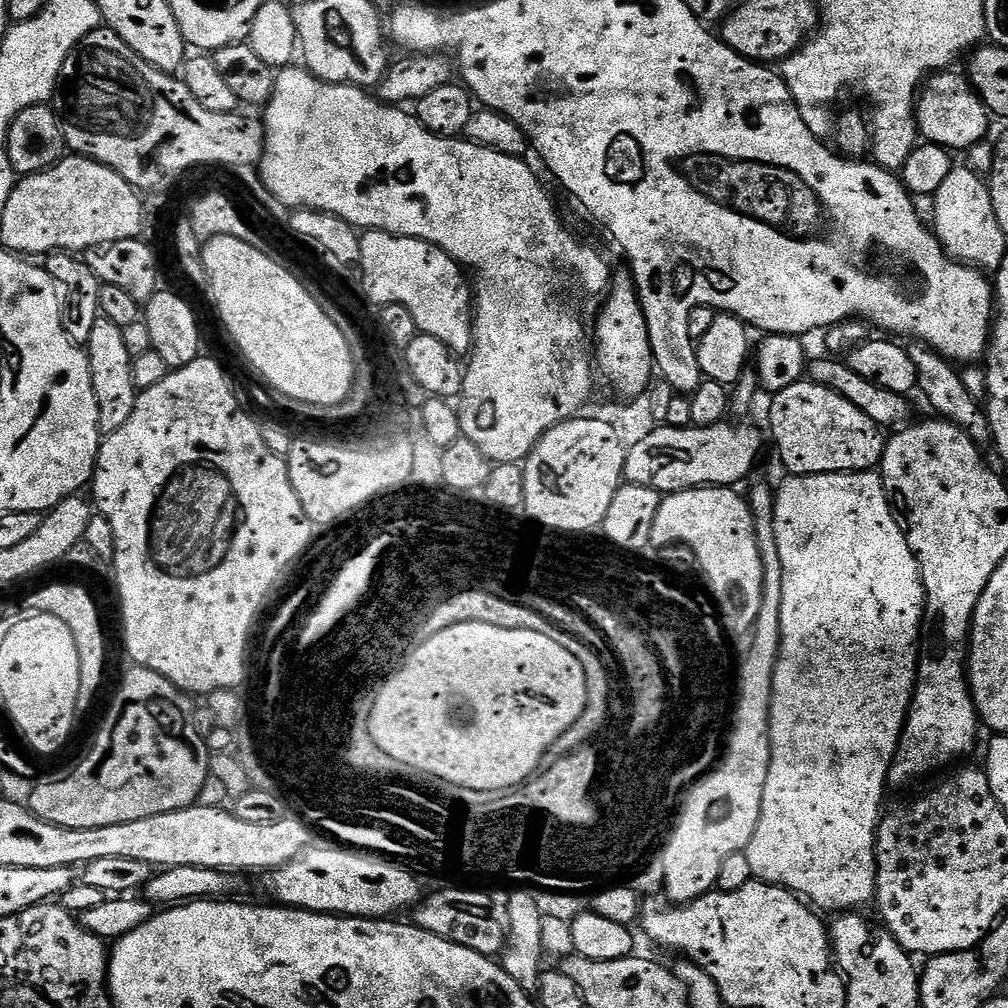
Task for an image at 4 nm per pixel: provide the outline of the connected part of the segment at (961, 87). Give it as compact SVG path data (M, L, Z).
M945 70L925 79L916 101L916 127L927 143L947 150L969 150L976 144L985 143L990 113L972 81L963 71L956 71Z

